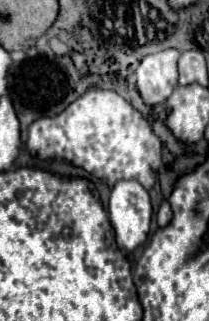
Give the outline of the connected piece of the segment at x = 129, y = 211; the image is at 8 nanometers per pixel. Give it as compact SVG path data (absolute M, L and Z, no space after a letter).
M131 179L115 183L109 199L109 221L119 249L133 251L147 241L151 213L149 193L139 181Z

